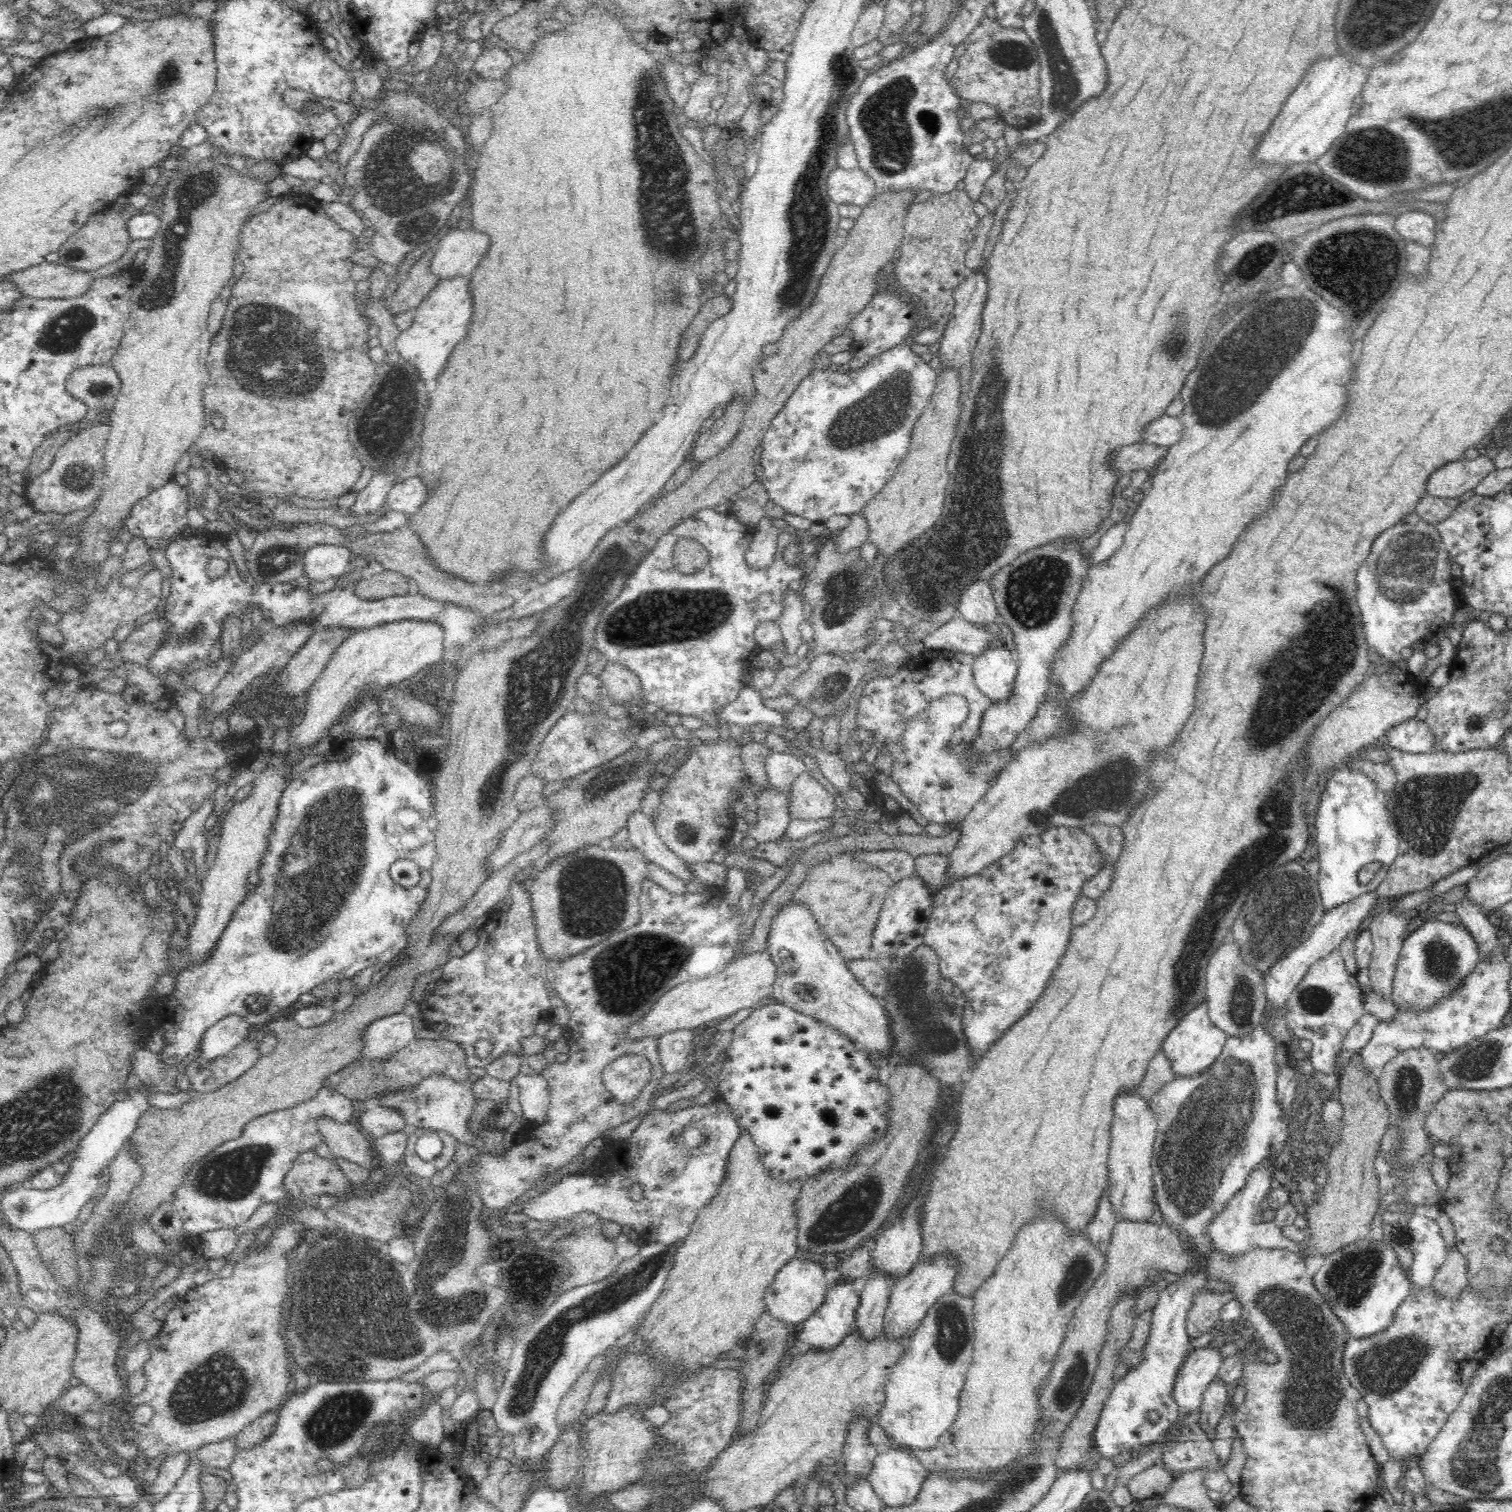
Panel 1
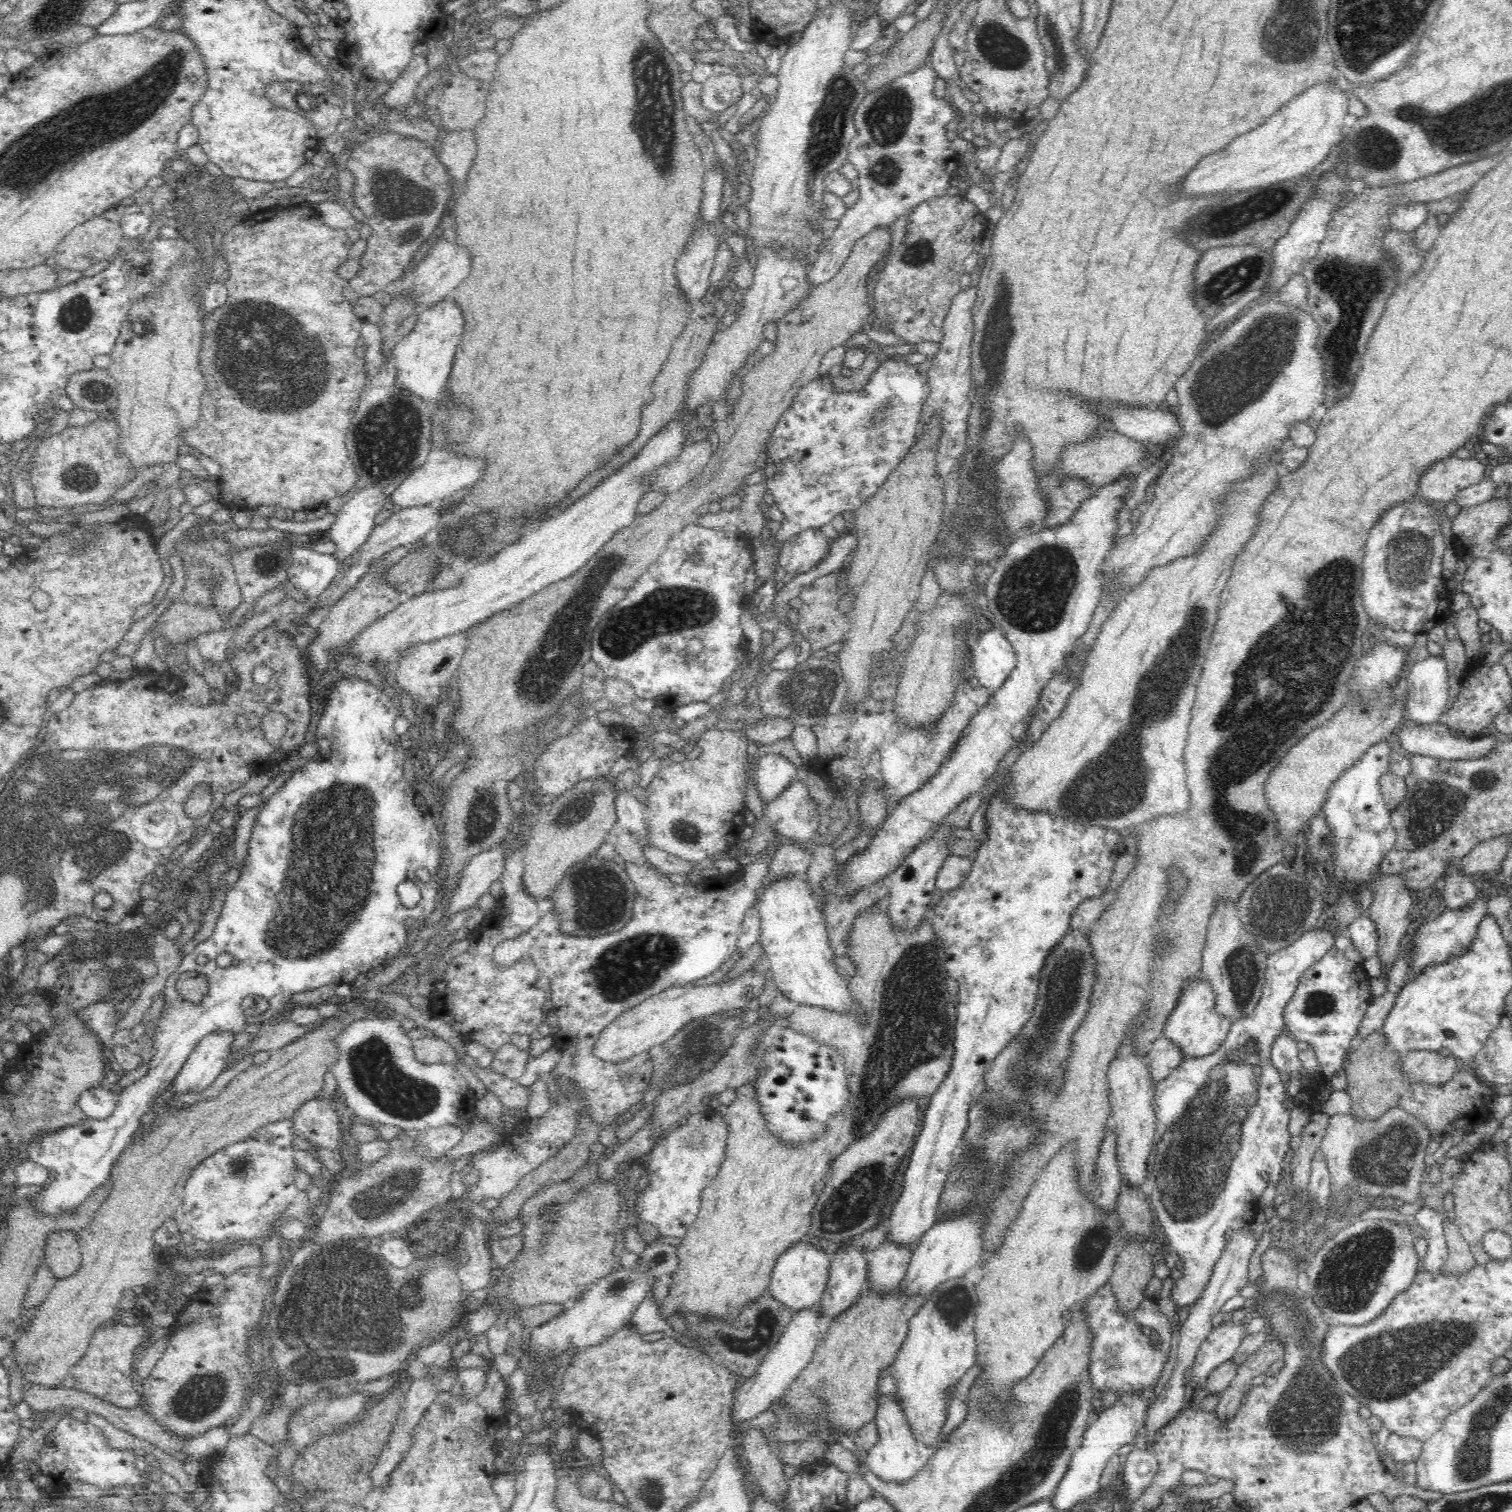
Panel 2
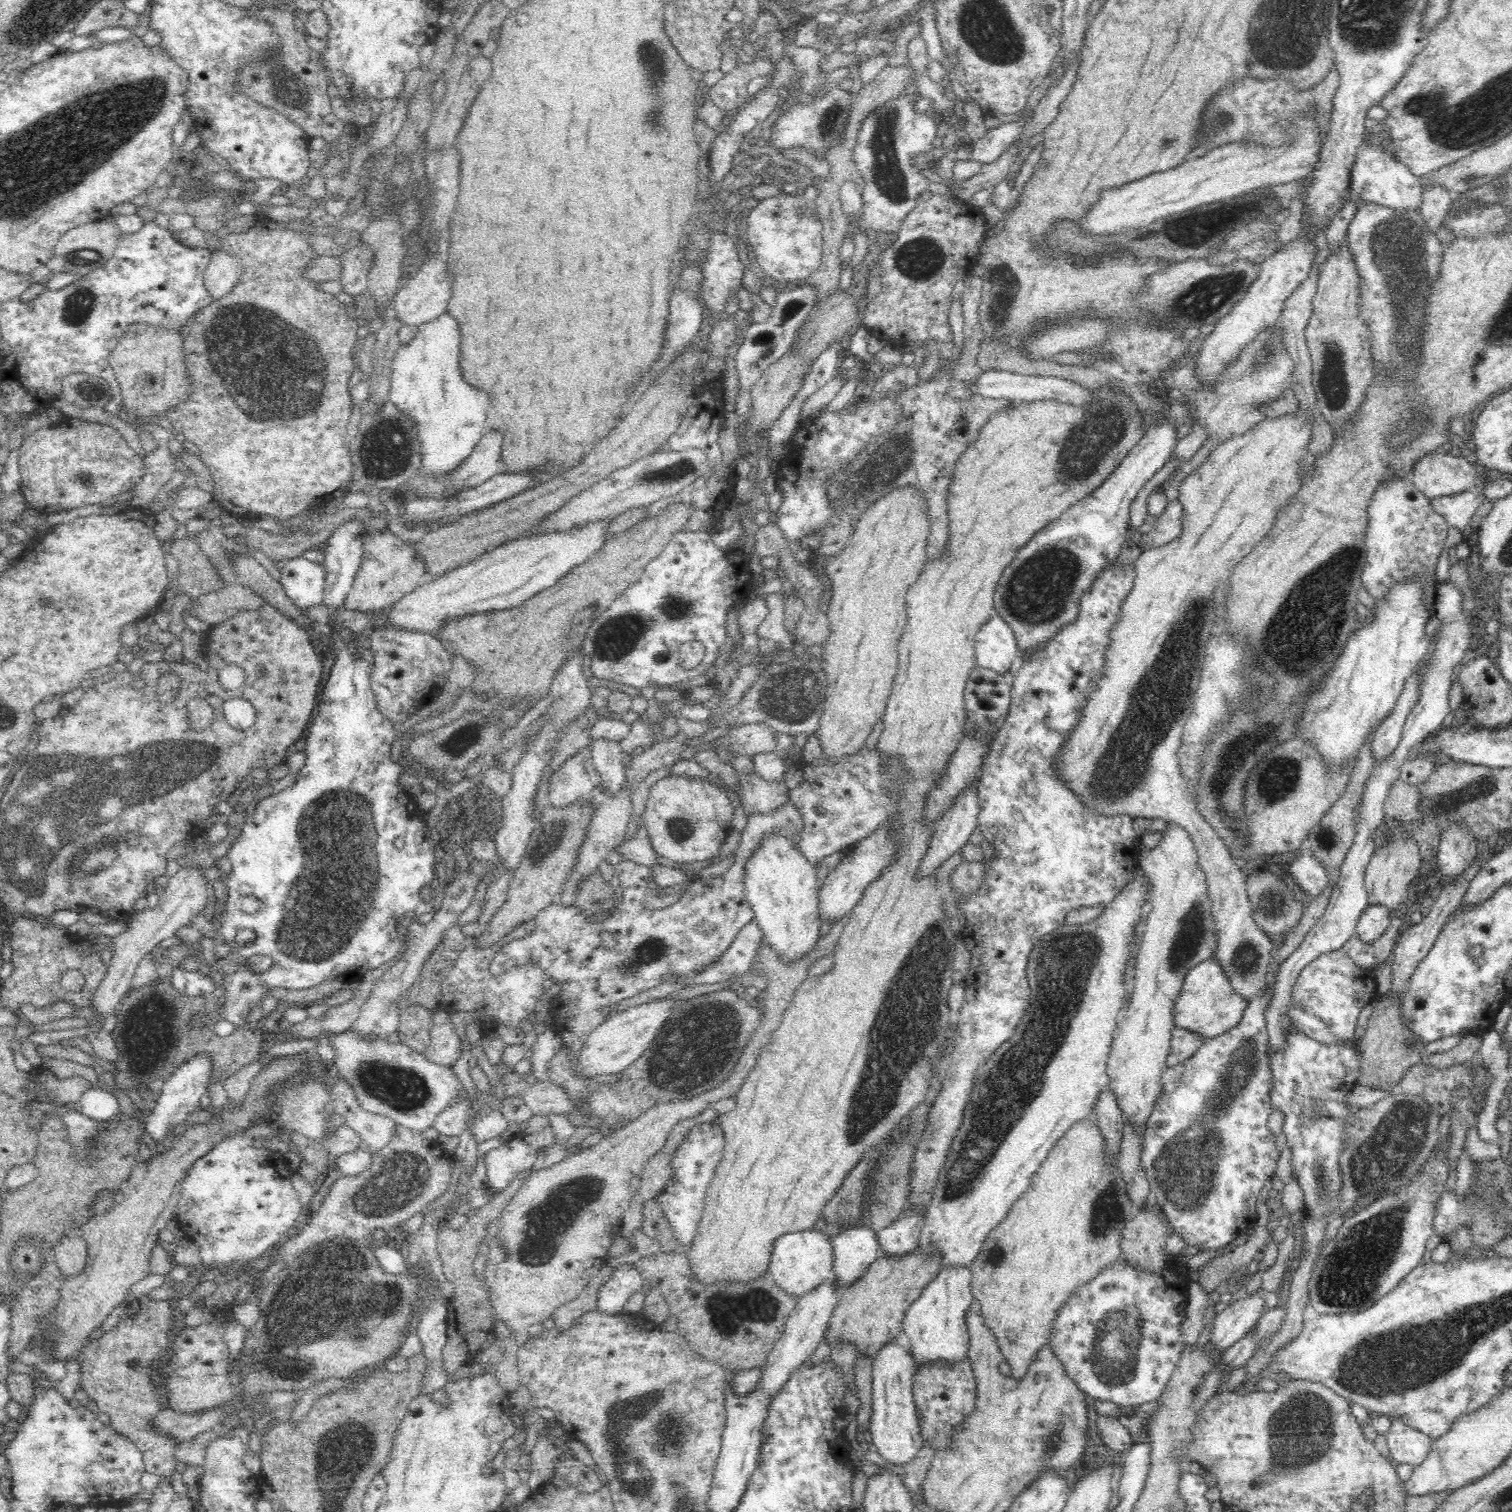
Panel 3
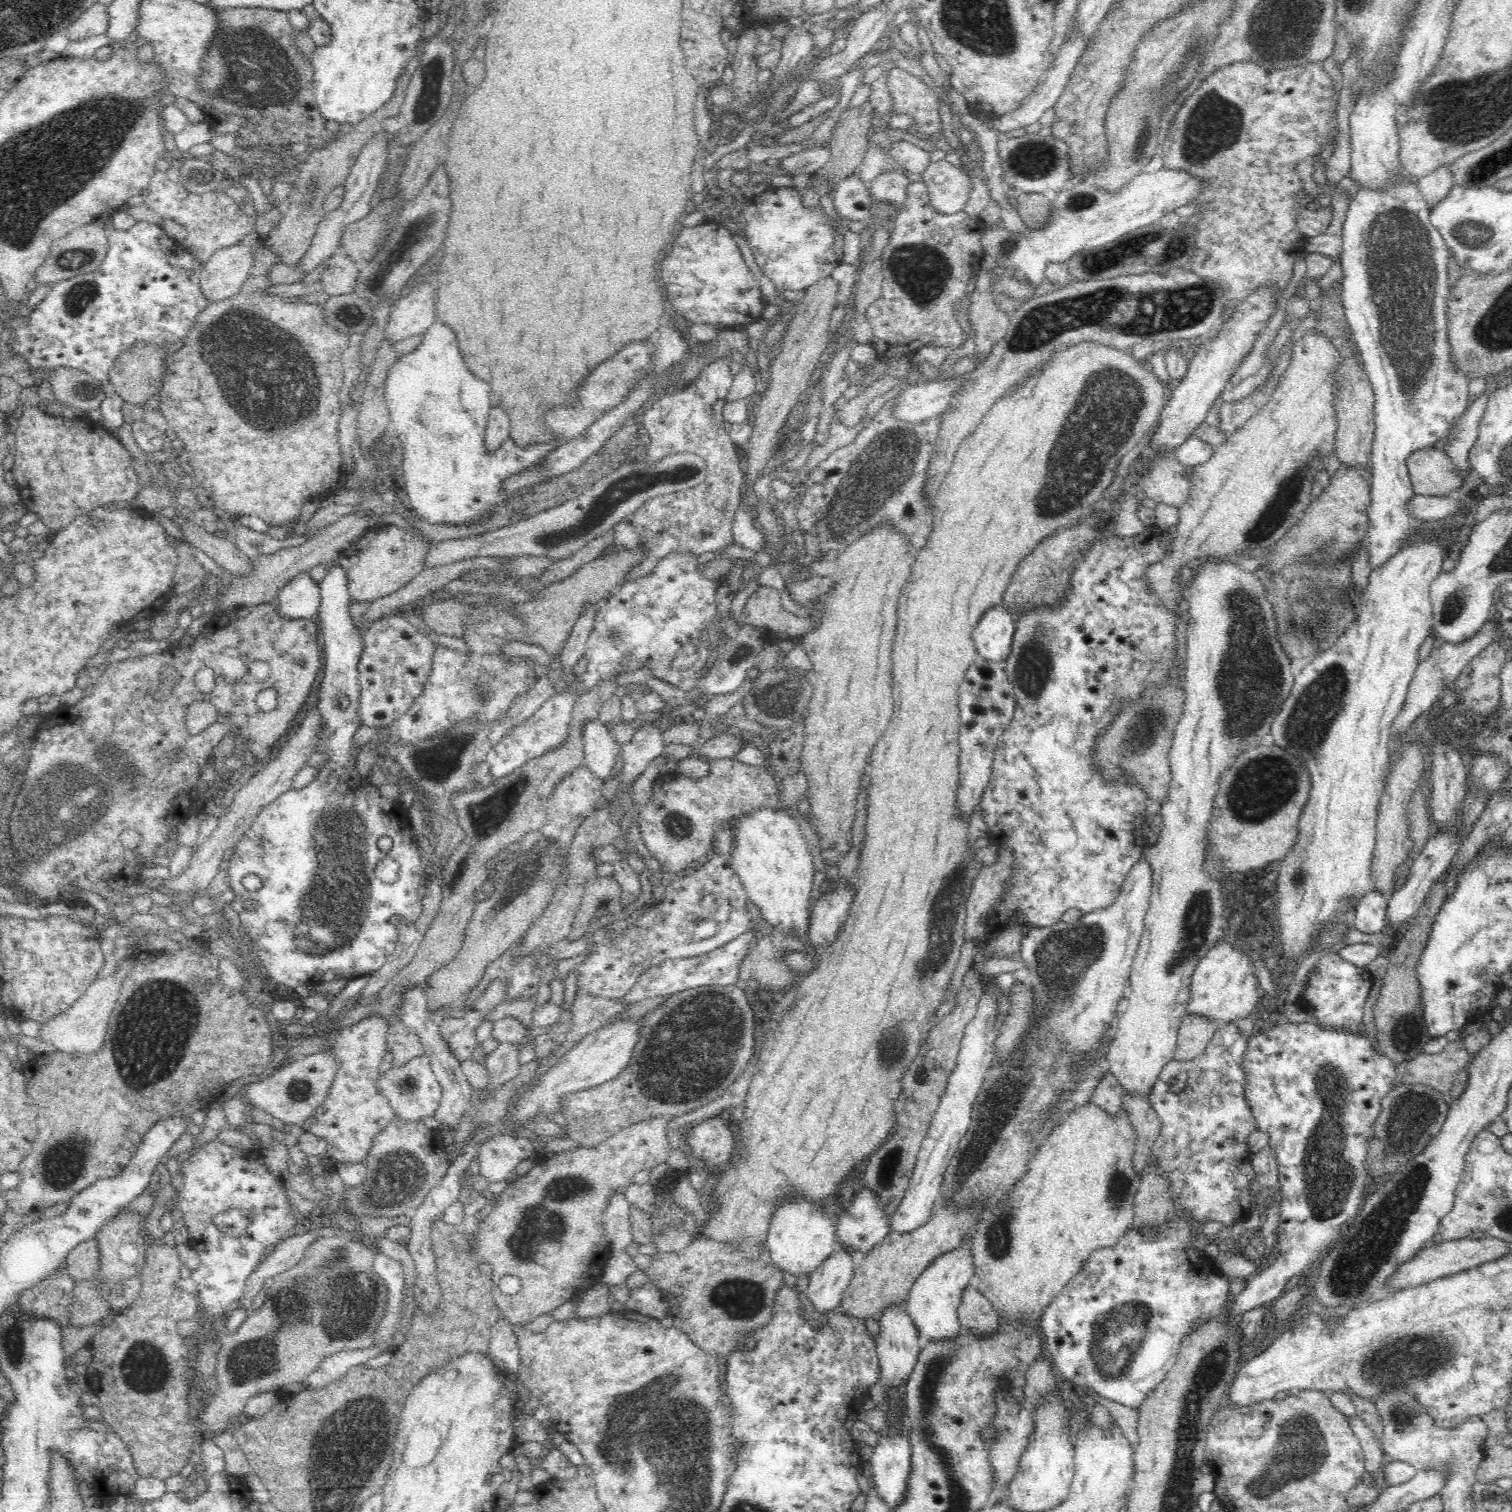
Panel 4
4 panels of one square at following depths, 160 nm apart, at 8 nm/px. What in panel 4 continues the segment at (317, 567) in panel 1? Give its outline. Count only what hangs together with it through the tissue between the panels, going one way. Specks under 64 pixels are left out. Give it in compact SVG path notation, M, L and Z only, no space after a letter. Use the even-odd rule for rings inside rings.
M308 572L294 576L278 597L277 613L282 618L315 619L321 605L321 587Z

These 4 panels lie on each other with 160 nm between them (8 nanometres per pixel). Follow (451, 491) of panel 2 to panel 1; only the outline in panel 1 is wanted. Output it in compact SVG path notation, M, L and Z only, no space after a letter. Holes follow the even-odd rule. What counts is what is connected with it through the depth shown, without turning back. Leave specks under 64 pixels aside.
M412 475L398 482L390 490L385 510L403 512L407 517L416 514L420 506L428 501L427 486L420 475Z

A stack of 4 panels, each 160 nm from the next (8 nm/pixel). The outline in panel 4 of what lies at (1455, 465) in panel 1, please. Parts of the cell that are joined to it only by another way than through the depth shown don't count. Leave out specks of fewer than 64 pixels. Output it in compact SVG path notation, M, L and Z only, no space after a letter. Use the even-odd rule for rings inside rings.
M1425 447L1408 458L1414 493L1421 496L1448 497L1457 494L1464 478L1442 450Z

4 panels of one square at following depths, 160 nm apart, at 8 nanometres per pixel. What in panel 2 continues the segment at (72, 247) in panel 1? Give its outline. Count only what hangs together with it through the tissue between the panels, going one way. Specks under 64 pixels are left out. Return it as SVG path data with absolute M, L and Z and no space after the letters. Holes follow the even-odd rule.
M96 217L72 230L58 244L53 257L58 269L83 271L113 257L124 237L118 220Z

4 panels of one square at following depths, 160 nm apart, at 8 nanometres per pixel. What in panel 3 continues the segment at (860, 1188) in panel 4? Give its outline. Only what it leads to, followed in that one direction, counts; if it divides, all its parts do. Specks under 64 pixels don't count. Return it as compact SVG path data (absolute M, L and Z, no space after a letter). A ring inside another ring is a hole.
M866 1221L840 1229L832 1239L834 1278L838 1288L852 1284L866 1272L880 1253L877 1232Z

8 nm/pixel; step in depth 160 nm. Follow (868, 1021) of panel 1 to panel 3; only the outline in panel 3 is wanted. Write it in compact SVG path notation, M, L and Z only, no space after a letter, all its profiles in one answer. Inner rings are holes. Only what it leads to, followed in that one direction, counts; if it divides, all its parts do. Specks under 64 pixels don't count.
M772 832L761 842L754 856L746 862L743 878L746 899L755 914L754 920L762 929L764 942L772 946L782 961L809 959L822 924L819 916L821 883L817 879L816 867L795 848L796 839Z

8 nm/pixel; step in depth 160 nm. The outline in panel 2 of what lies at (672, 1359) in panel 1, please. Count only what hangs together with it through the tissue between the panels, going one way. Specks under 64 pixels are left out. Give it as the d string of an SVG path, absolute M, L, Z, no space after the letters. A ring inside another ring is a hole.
M874 904L872 908L868 908L866 912L860 913L853 922L850 932L847 934L847 957L854 962L856 965L856 974L852 976L847 982L848 988L850 989L852 998L861 1005L863 1015L860 1017L858 1013L838 1013L838 1011L832 1011L830 1009L824 1009L820 1006L810 1006L799 1004L799 1006L787 1016L789 1020L789 1027L796 1032L807 1034L811 1036L817 1042L825 1044L828 1048L833 1048L839 1052L839 1056L843 1058L846 1067L846 1078L847 1085L851 1094L848 1108L840 1114L832 1114L829 1121L827 1122L827 1129L813 1141L808 1141L803 1145L788 1145L784 1143L782 1139L776 1137L768 1127L766 1127L766 1117L761 1112L761 1105L756 1101L756 1081L752 1079L747 1081L741 1087L736 1089L737 1097L733 1103L729 1106L715 1106L716 1112L722 1115L722 1119L727 1122L728 1136L727 1145L725 1150L725 1157L722 1161L719 1173L716 1178L701 1192L701 1204L700 1212L692 1226L688 1229L686 1236L682 1239L681 1243L677 1246L677 1255L679 1258L679 1264L677 1270L674 1272L671 1282L669 1283L669 1293L665 1301L660 1304L659 1312L661 1318L667 1320L670 1315L682 1315L686 1318L688 1314L699 1314L700 1316L712 1316L711 1320L719 1320L722 1322L724 1318L725 1322L732 1322L736 1320L738 1316L738 1310L742 1310L742 1306L748 1302L748 1300L754 1300L754 1298L760 1298L762 1293L768 1288L771 1279L773 1268L775 1267L778 1257L795 1242L800 1239L804 1239L808 1234L812 1220L812 1210L816 1206L816 1200L822 1192L822 1188L826 1186L826 1178L828 1178L828 1172L830 1172L830 1166L832 1162L850 1146L854 1144L856 1140L860 1140L862 1136L868 1136L872 1130L876 1130L880 1118L886 1115L898 1102L904 1102L904 1098L915 1097L915 1098L926 1098L935 1093L935 1090L944 1082L946 1075L951 1067L951 1062L954 1054L954 1037L955 1037L955 1022L957 1017L957 1006L952 1001L953 995L951 995L946 989L946 979L948 974L946 971L946 951L942 941L936 938L934 933L934 925L932 925L931 915L921 920L921 923L915 928L906 931L906 929L900 929L892 925L892 919L888 915L888 904L886 906L878 906Z

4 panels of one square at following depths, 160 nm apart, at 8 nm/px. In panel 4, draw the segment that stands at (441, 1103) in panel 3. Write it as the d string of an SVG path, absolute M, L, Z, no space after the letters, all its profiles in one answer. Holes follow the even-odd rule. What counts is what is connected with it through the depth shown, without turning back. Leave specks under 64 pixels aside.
M425 1054L410 1058L400 1068L392 1067L381 1073L376 1082L376 1089L388 1099L395 1115L406 1121L422 1121L424 1118L434 1117L443 1096L443 1088L434 1074L430 1059Z

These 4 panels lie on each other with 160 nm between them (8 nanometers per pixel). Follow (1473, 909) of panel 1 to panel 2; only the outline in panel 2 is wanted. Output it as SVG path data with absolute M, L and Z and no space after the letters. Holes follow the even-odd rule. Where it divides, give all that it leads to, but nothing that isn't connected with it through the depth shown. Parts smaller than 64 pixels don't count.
M1456 863L1448 866L1444 878L1442 897L1447 910L1456 910L1462 906L1472 904L1478 898L1479 890L1474 886L1473 879L1465 874Z

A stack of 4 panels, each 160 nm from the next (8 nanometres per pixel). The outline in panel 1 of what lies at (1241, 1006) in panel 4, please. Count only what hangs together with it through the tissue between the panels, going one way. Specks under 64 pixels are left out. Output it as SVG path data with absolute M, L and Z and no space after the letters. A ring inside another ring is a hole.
M1207 999L1189 1010L1164 1039L1162 1051L1172 1063L1172 1071L1178 1077L1189 1077L1205 1071L1222 1052L1228 1034L1220 1030L1210 1019Z

